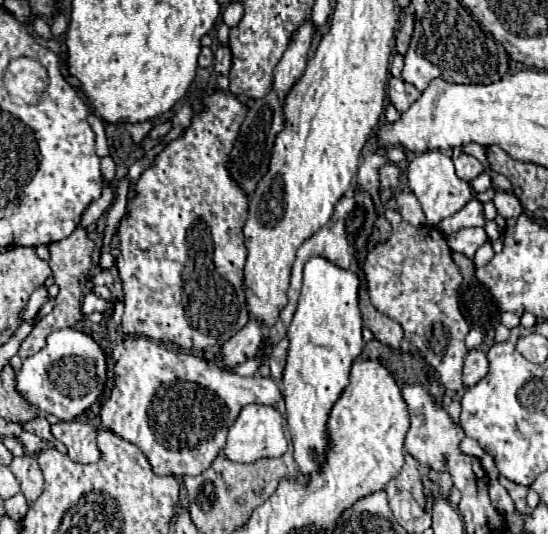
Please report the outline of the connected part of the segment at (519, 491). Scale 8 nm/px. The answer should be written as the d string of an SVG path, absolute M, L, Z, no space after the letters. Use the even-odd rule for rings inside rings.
M500 475L500 483L502 483L502 485L506 487L506 491L510 493L512 501L514 501L514 507L516 507L518 511L522 511L522 513L530 513L530 511L532 511L532 509L528 509L528 505L526 505L526 491L528 491L528 487L516 485L516 483L508 481L508 479L502 477L502 475Z

